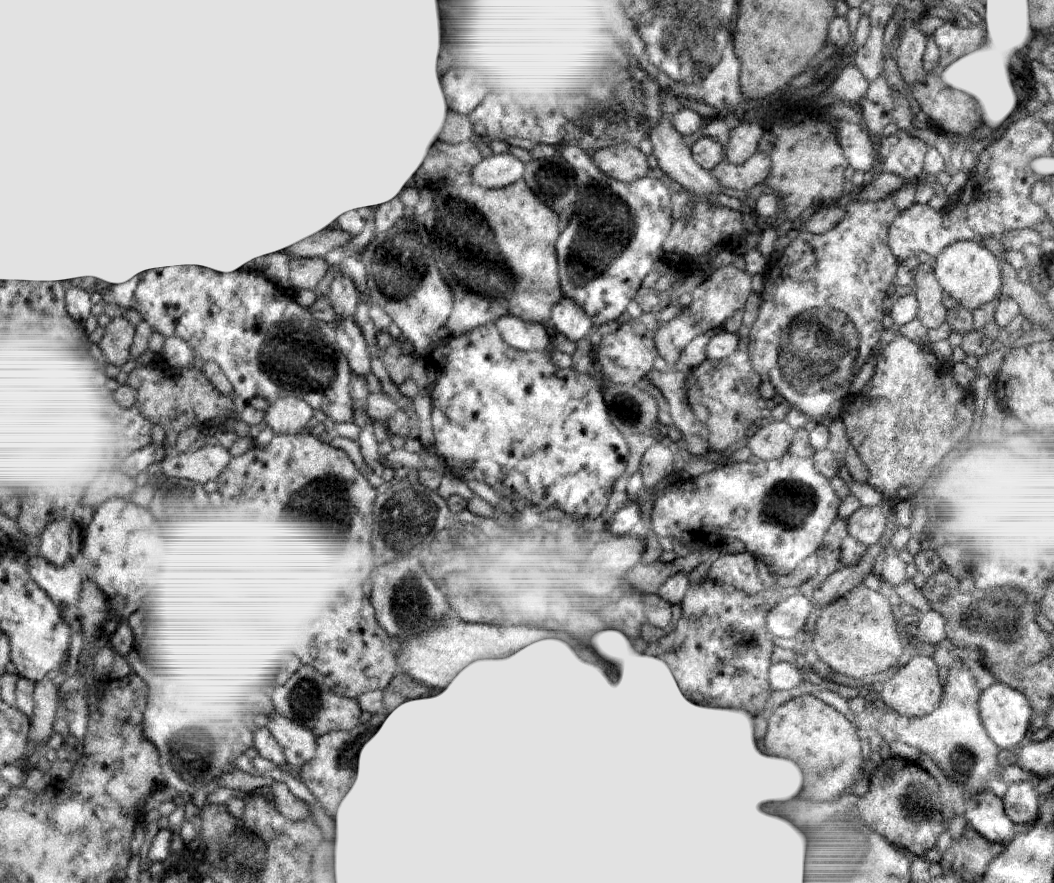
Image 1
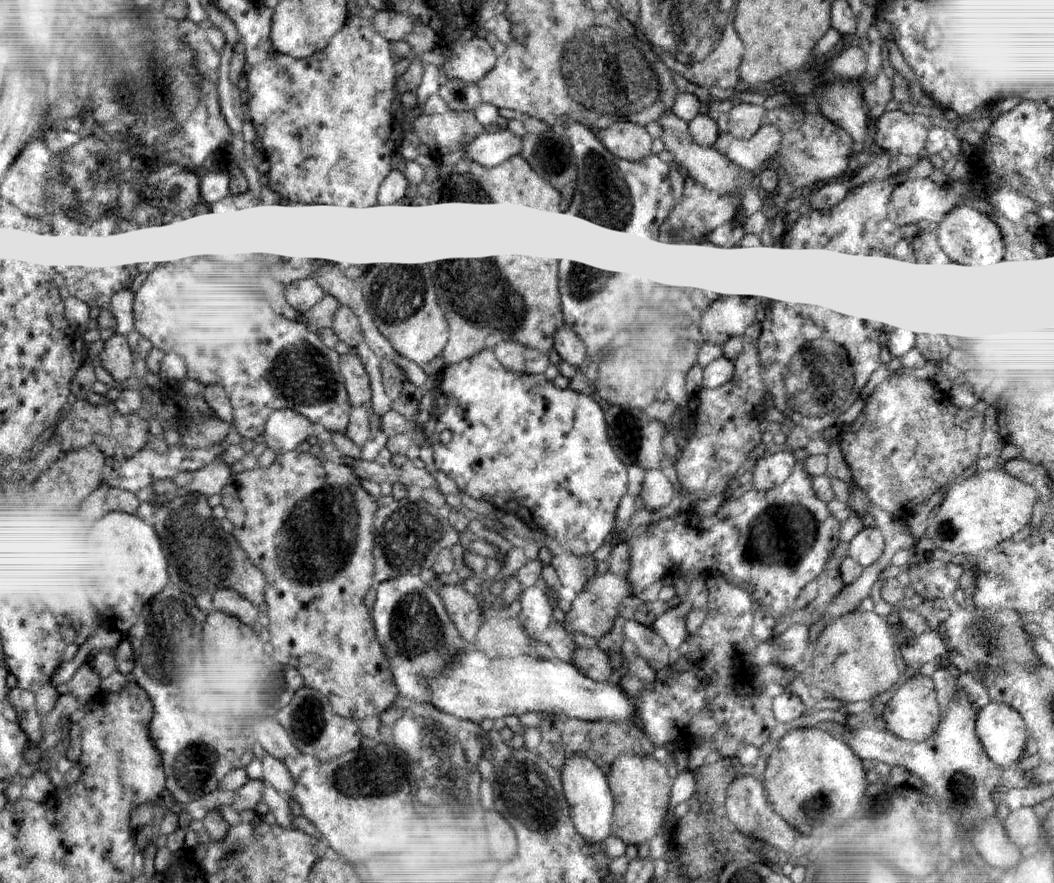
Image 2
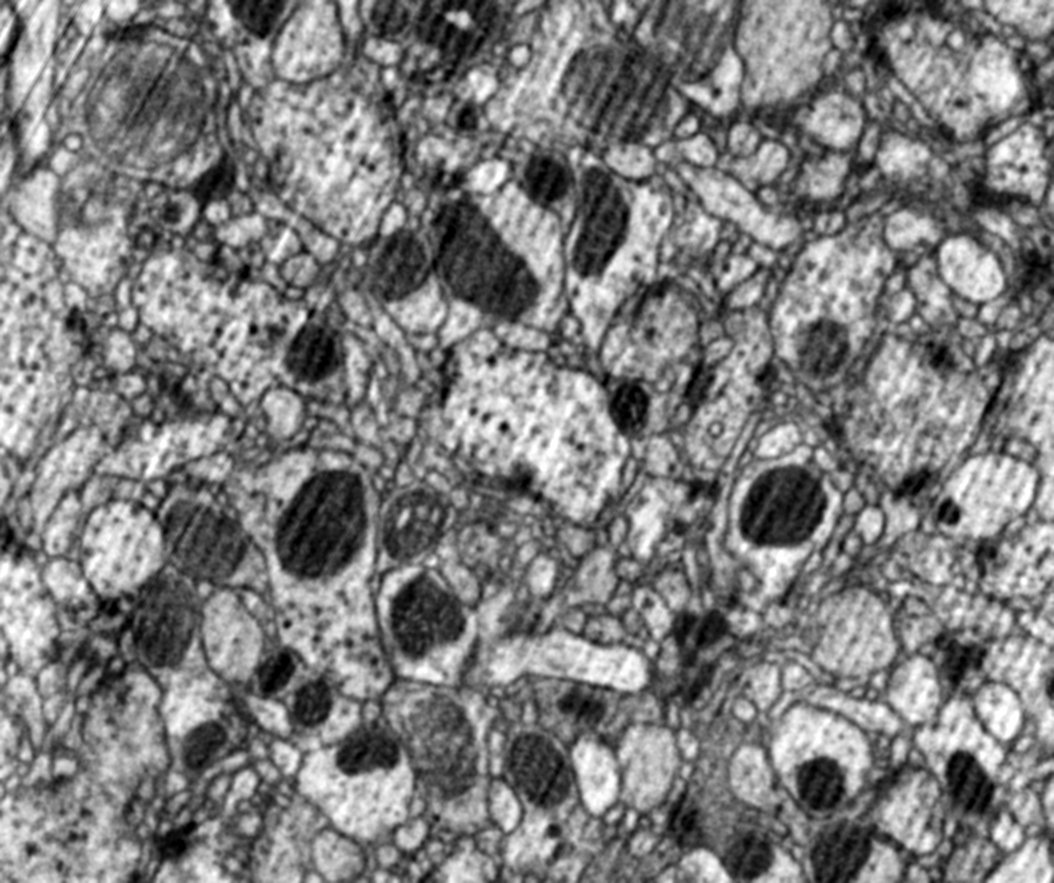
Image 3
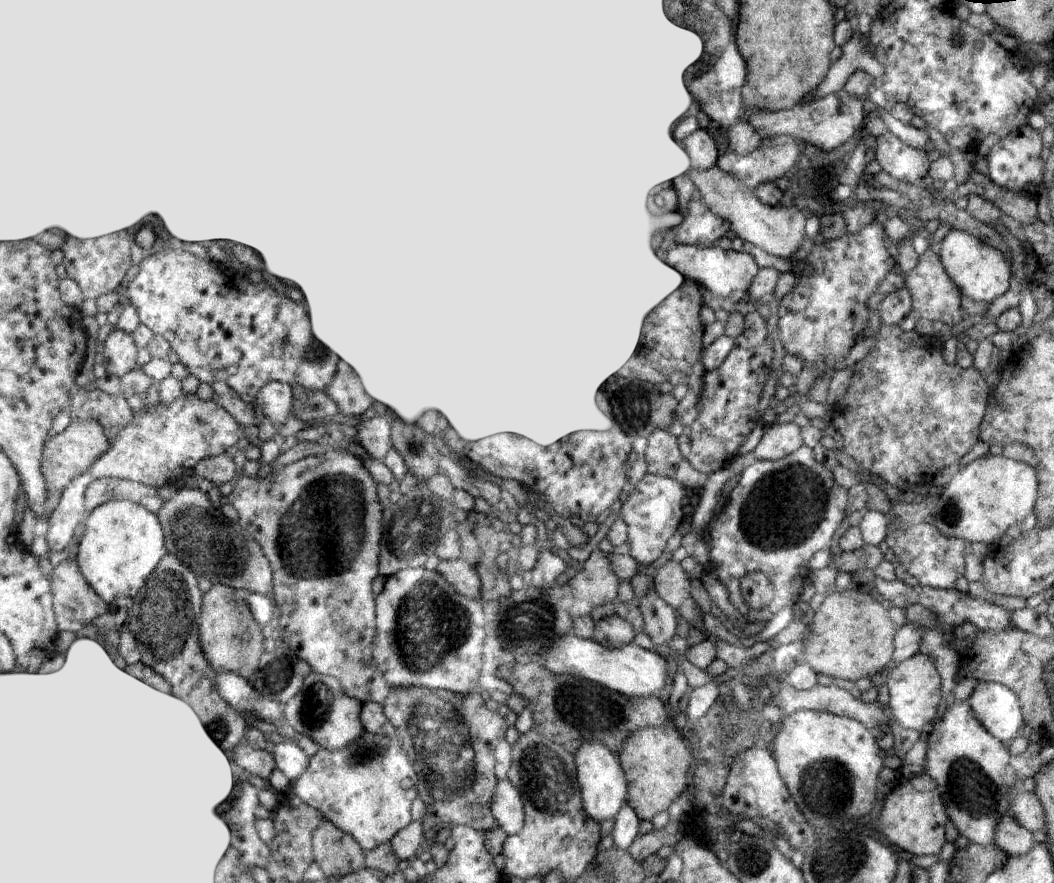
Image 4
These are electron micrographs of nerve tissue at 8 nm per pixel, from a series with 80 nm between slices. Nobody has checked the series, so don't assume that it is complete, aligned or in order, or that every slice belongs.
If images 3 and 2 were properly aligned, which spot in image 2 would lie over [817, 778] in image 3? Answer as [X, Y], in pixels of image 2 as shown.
[816, 807]

